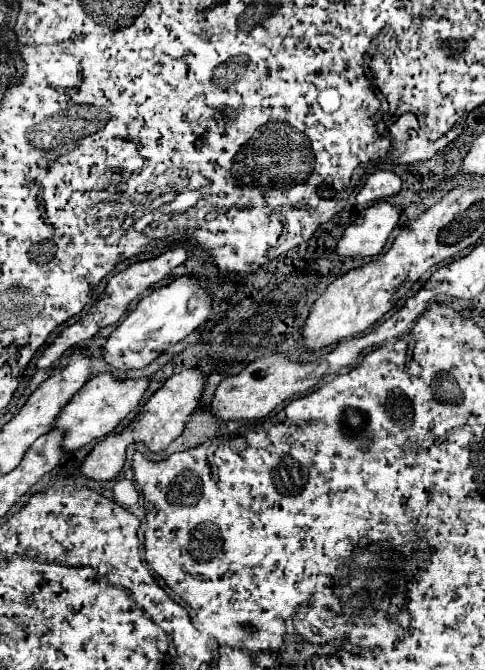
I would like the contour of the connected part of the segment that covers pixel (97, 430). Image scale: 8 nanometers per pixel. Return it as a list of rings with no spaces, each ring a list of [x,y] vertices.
[[[98,373],[96,377],[92,377],[84,389],[80,389],[80,393],[76,393],[76,397],[72,397],[72,401],[64,407],[64,413],[60,413],[60,417],[56,419],[56,427],[64,429],[66,437],[64,437],[64,451],[74,451],[80,449],[84,445],[88,445],[90,441],[94,441],[96,437],[104,437],[108,433],[112,433],[118,425],[122,425],[122,421],[128,417],[128,413],[132,413],[142,397],[144,391],[148,389],[150,377],[138,377],[138,379],[118,379],[114,377],[114,373]]]

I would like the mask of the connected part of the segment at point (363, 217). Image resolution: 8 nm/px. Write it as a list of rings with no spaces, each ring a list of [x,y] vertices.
[[[378,201],[364,209],[354,223],[342,233],[336,251],[342,257],[374,257],[378,255],[394,227],[398,225],[402,207],[388,201]]]

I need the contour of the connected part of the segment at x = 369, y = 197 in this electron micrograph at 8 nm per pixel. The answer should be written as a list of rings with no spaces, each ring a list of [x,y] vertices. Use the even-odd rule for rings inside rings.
[[[376,171],[366,179],[366,183],[360,189],[356,201],[360,205],[370,203],[370,201],[378,201],[378,199],[384,199],[384,197],[396,195],[400,191],[400,187],[402,187],[402,181],[400,181],[400,177],[396,173],[392,173],[392,171]]]

